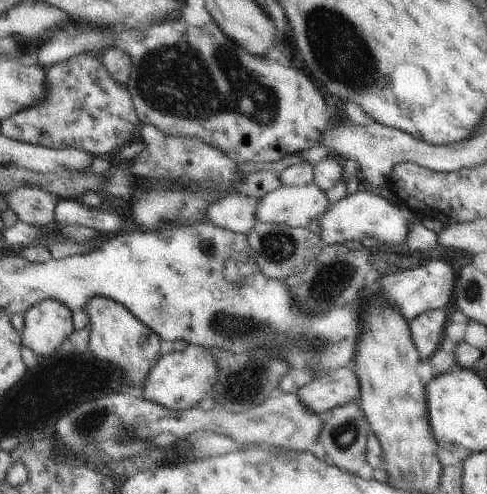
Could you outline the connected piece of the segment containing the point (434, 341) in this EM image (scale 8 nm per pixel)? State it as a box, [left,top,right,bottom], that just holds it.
[411,309,449,362]

